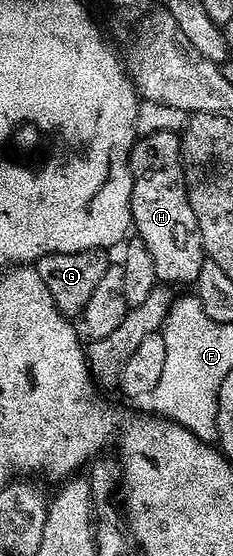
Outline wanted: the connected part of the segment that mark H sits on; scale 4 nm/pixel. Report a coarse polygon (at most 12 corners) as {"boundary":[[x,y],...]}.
{"boundary":[[179,133],[130,147],[130,218],[159,281],[193,285],[208,258]]}

